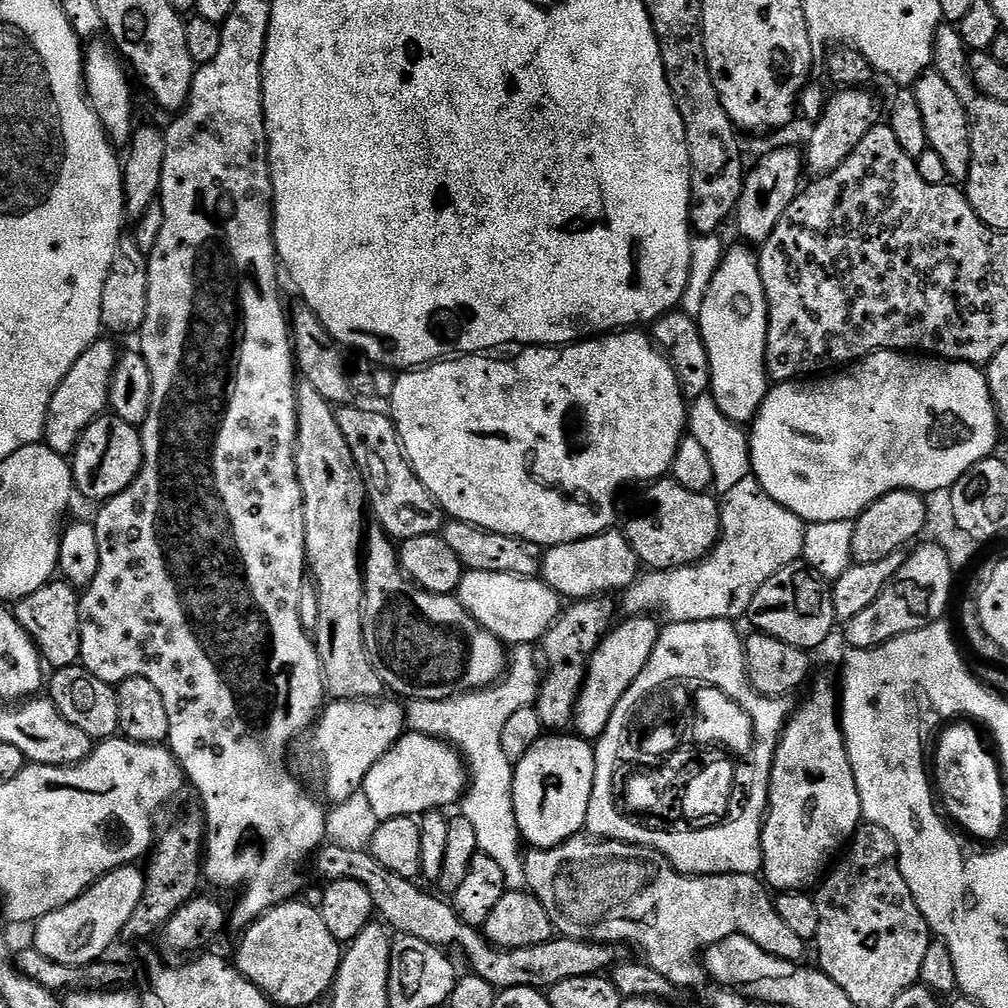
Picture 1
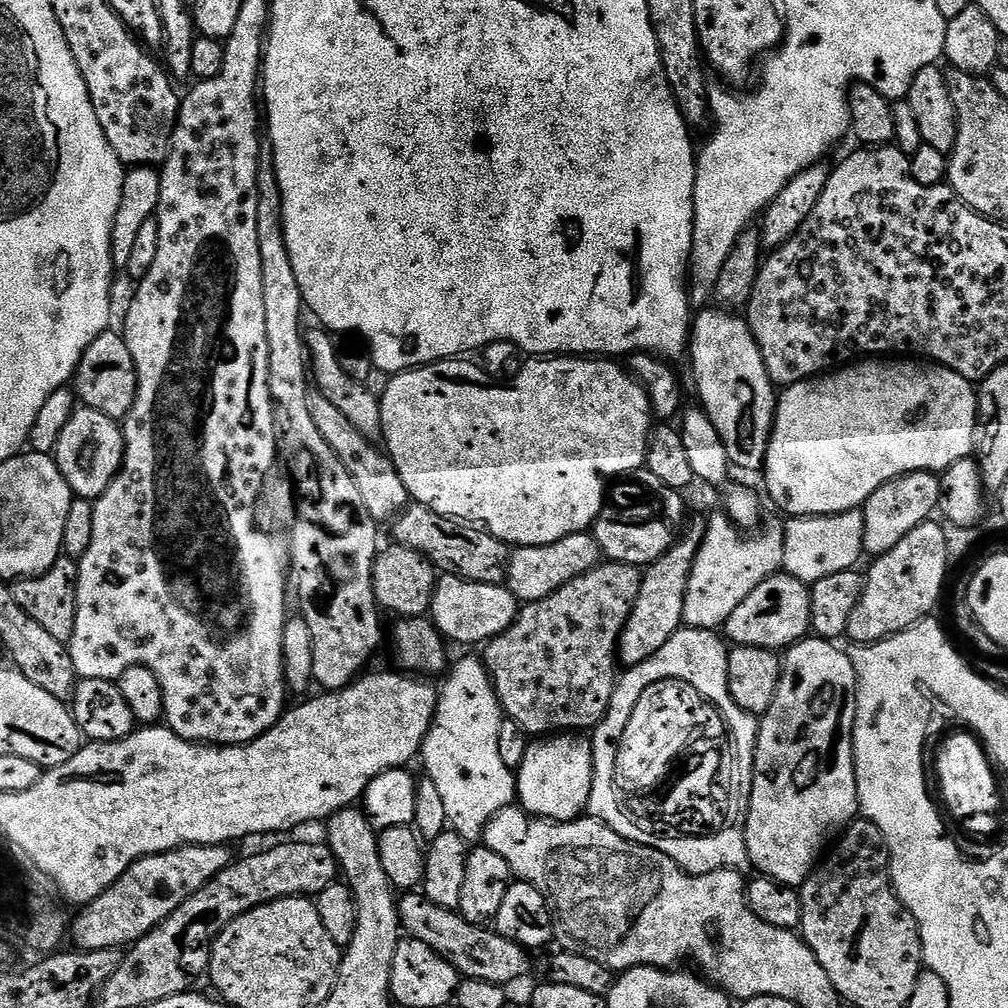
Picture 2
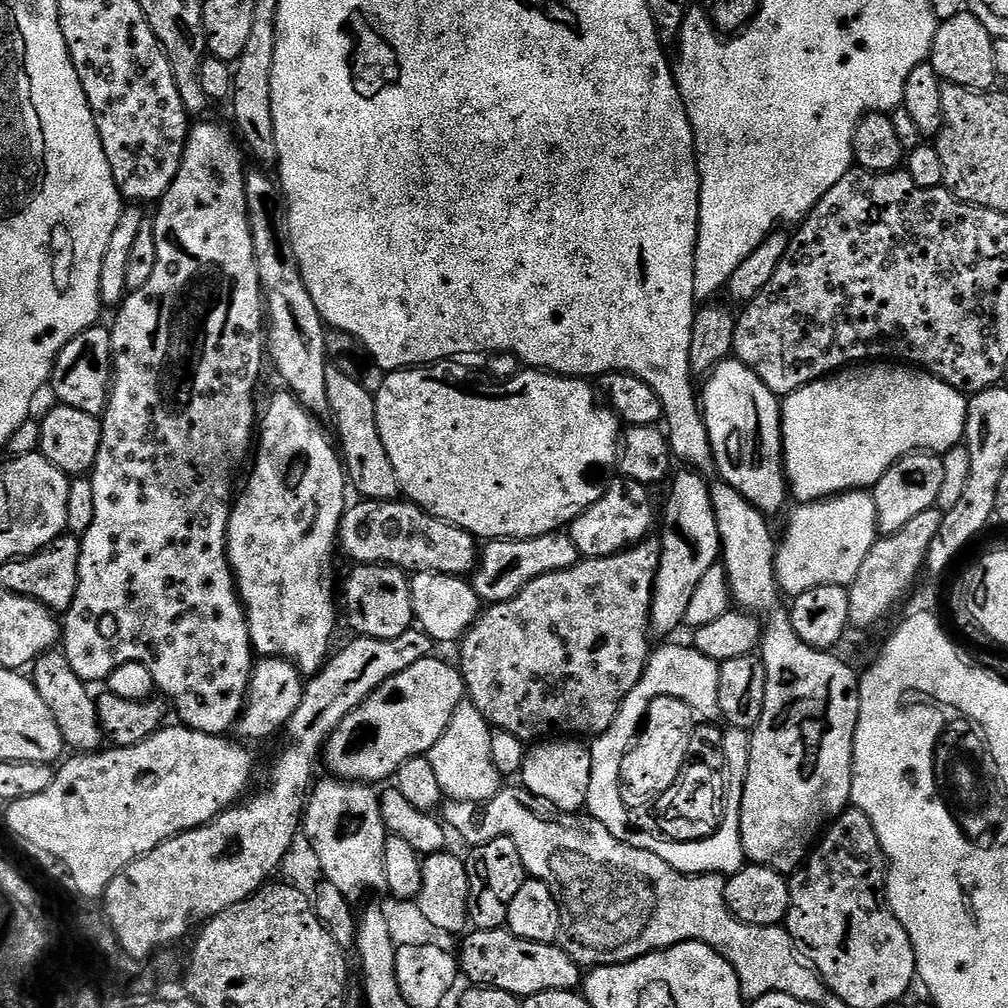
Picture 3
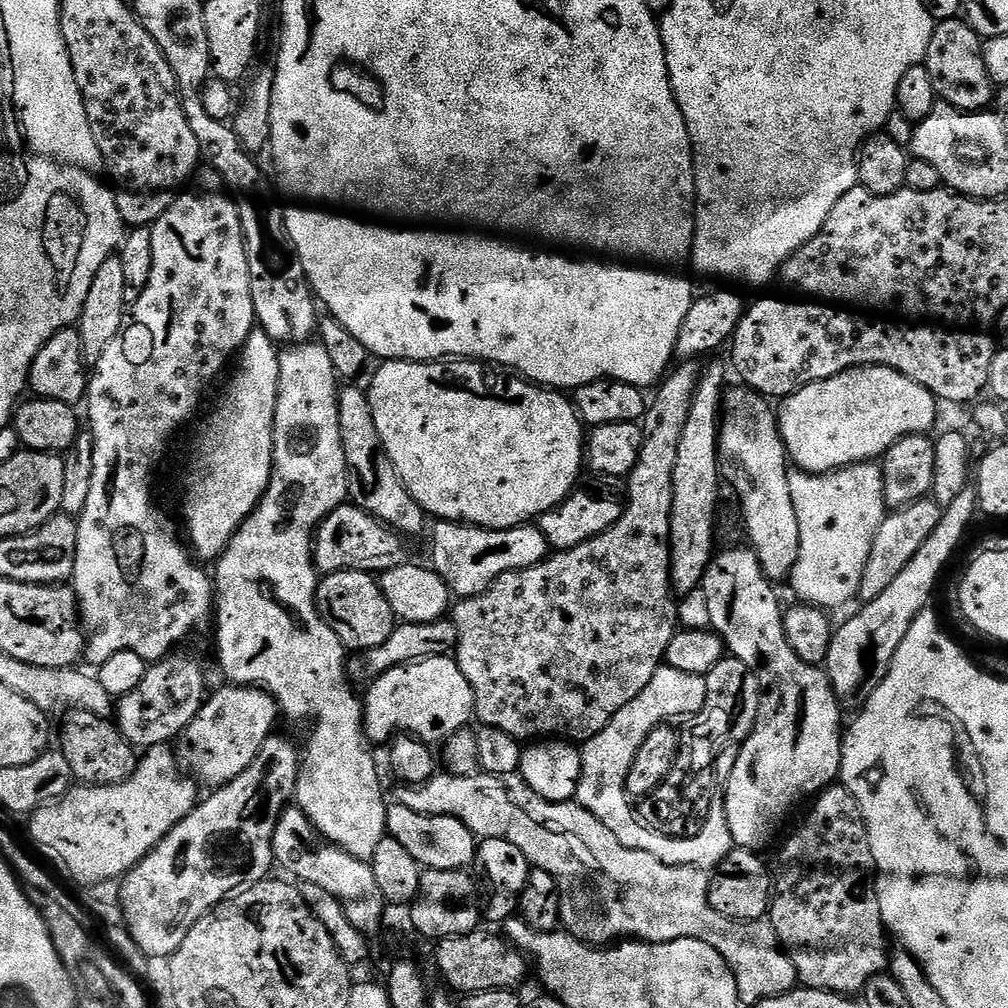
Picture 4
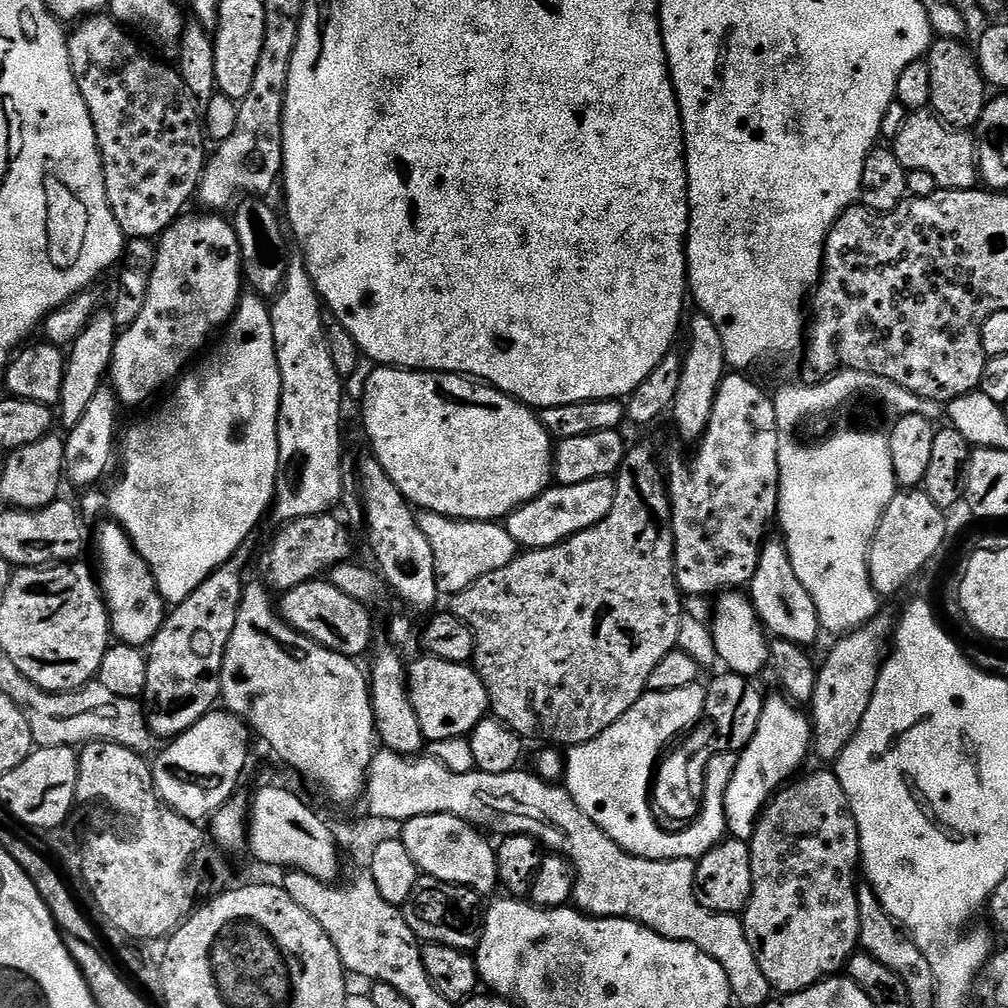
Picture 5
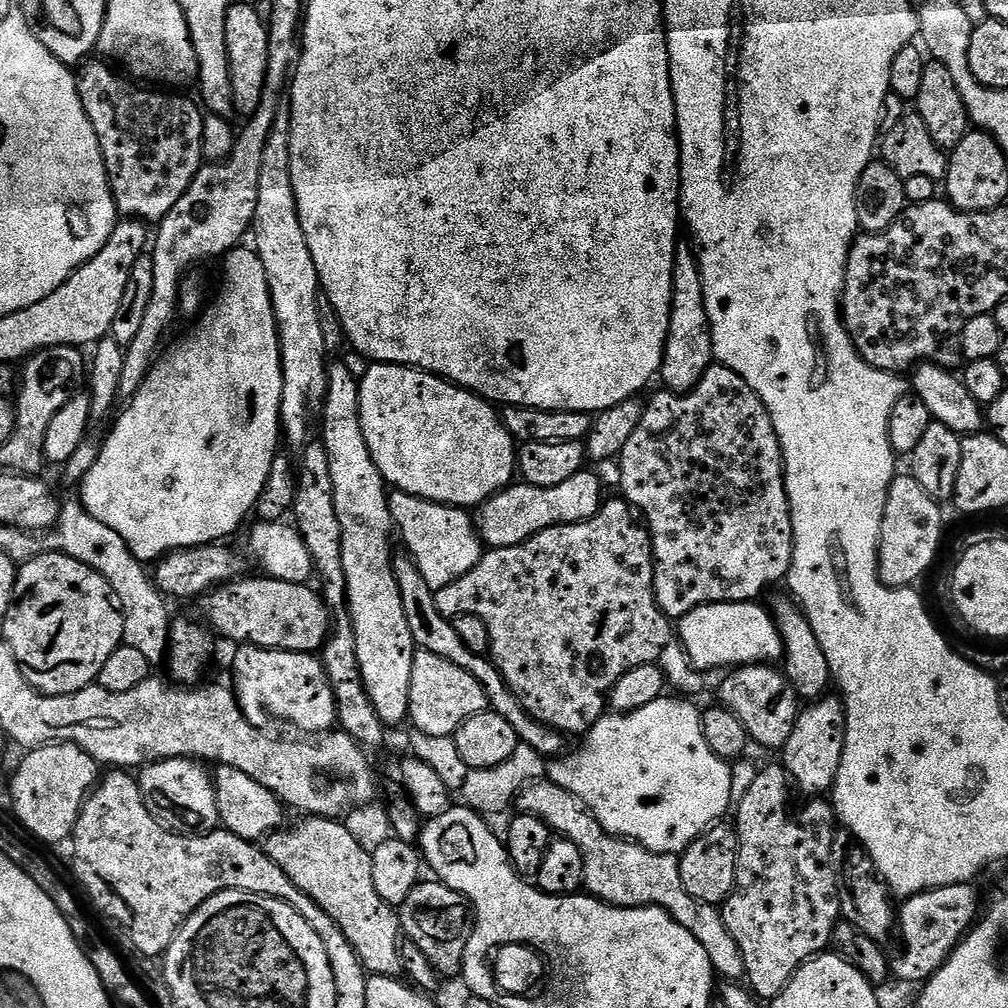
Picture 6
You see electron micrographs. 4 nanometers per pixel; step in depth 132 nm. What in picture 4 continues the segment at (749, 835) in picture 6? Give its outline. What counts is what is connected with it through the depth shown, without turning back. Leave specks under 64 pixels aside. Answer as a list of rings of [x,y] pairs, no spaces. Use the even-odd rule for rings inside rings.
[[[833,786],[825,788],[819,796],[811,801],[812,809],[808,812],[808,817],[800,824],[800,829],[789,838],[784,844],[784,849],[780,852],[780,860],[784,863],[784,868],[775,869],[774,872],[774,891],[772,894],[772,907],[770,909],[770,923],[776,936],[780,939],[780,947],[788,953],[789,959],[796,971],[796,979],[803,987],[817,988],[823,992],[837,992],[840,996],[849,998],[863,993],[864,988],[876,976],[883,976],[890,968],[890,947],[888,948],[889,933],[884,926],[882,919],[882,910],[878,906],[878,894],[876,893],[876,863],[874,854],[870,850],[870,838],[866,830],[866,822],[862,818],[862,810],[850,794],[842,786]]]

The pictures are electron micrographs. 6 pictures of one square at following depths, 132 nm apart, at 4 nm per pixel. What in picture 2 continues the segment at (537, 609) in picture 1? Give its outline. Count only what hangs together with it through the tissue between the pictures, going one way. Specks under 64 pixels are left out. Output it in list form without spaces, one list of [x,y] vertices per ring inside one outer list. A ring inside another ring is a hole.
[[[441,575],[436,582],[430,619],[445,641],[480,644],[502,635],[516,621],[518,601],[514,593],[499,584],[479,584],[461,576]]]

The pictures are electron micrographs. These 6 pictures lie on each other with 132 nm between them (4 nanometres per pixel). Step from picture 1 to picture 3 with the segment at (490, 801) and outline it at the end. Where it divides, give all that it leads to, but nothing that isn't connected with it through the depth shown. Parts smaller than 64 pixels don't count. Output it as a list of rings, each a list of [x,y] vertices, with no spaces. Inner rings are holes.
[[[461,702],[458,710],[454,710],[454,718],[450,718],[450,726],[434,742],[428,751],[430,766],[434,766],[434,774],[438,777],[438,786],[442,786],[445,797],[452,802],[468,802],[483,806],[493,800],[502,787],[500,771],[494,766],[494,758],[490,758],[490,742],[493,727],[470,702]]]

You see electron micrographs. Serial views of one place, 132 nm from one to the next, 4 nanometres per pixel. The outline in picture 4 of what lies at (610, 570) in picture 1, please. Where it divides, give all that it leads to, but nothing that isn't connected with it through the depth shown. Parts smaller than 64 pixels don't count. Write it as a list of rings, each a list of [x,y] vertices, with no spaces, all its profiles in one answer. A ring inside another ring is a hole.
[[[440,522],[432,532],[431,567],[456,598],[480,596],[502,574],[524,572],[548,559],[550,545],[539,526],[478,528],[459,522]]]

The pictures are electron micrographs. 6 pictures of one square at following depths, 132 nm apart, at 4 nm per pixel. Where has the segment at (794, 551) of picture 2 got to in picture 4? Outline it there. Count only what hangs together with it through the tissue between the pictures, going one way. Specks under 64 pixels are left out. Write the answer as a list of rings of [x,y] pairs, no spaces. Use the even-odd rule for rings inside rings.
[[[865,462],[863,464],[853,464],[850,468],[842,468],[835,472],[827,474],[809,474],[799,470],[792,470],[788,473],[788,486],[790,498],[794,504],[794,514],[798,514],[798,530],[800,531],[800,549],[798,550],[798,562],[792,567],[790,585],[797,592],[799,599],[806,604],[815,604],[817,606],[827,605],[828,588],[840,588],[844,580],[859,577],[862,571],[861,562],[870,558],[870,546],[874,542],[874,534],[878,534],[878,526],[884,521],[886,509],[884,506],[884,473],[881,465],[876,462]]]

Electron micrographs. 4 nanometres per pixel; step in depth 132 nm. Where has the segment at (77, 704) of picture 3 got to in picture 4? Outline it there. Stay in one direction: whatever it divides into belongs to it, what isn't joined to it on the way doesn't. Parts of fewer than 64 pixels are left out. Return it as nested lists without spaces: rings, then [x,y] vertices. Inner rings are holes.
[[[69,712],[63,717],[58,751],[64,755],[72,771],[73,781],[84,786],[120,784],[128,780],[138,763],[137,749],[117,729],[111,719],[89,712]]]

